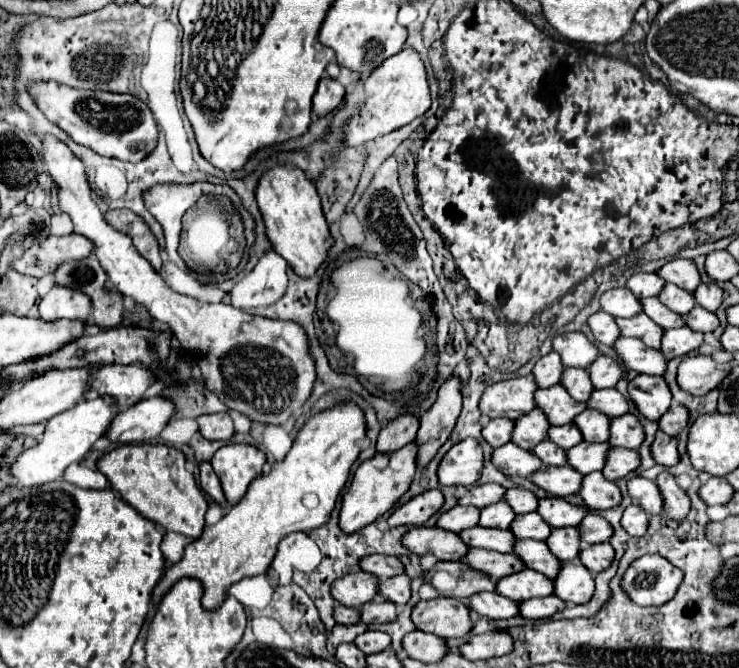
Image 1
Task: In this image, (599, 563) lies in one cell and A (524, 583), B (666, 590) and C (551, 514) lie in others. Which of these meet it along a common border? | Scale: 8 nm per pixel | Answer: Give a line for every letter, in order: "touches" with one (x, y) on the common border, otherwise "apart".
A: apart
B: apart
C: apart

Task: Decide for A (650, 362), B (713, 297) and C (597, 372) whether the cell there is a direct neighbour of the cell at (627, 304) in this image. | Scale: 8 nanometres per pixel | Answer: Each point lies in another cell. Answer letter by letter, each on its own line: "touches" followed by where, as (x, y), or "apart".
A: apart
B: apart
C: apart

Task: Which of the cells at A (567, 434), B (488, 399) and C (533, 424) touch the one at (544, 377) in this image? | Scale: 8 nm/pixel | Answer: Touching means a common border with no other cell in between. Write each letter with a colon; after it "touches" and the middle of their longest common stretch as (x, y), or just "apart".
A: apart
B: touches (534, 380)
C: apart

